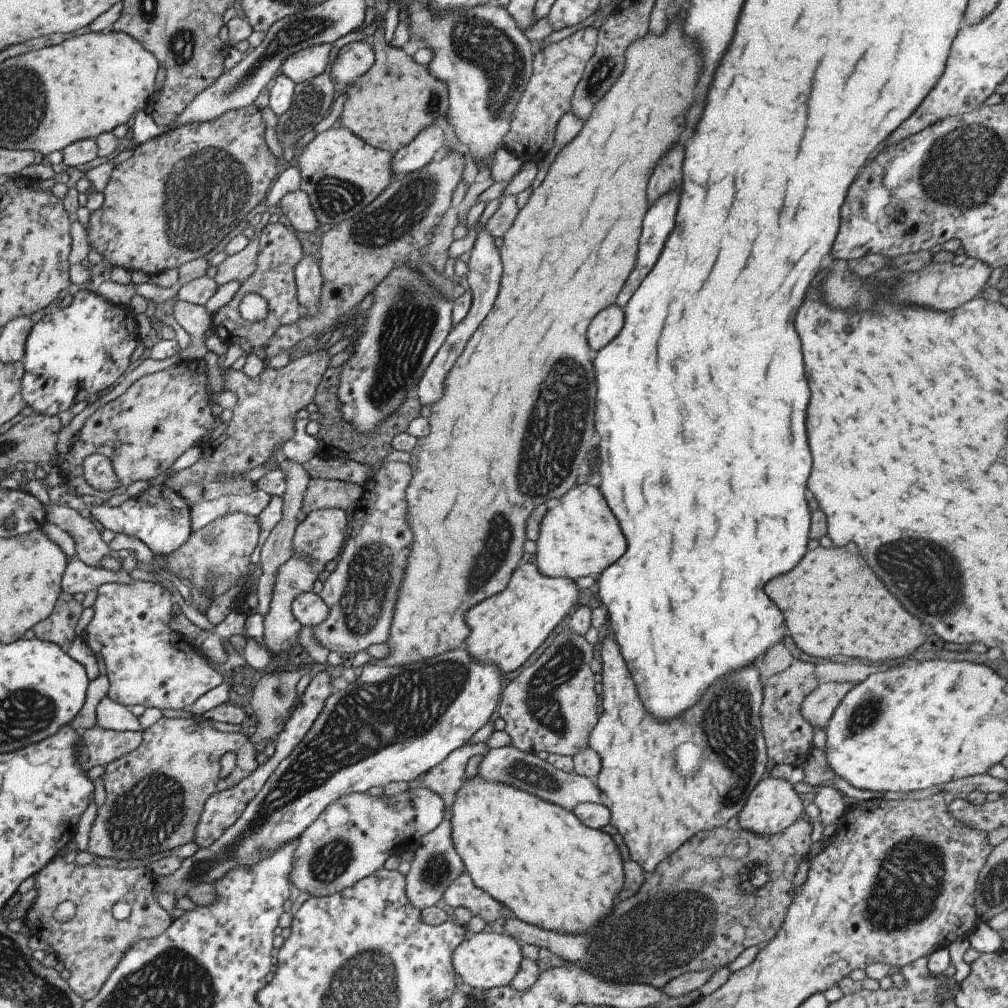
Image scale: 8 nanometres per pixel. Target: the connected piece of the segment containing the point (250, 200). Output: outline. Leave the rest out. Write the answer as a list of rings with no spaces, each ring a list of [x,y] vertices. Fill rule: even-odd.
[[[252,103],[250,106],[242,109],[230,109],[223,115],[217,116],[211,121],[196,121],[176,127],[155,137],[150,141],[143,143],[133,149],[131,158],[117,164],[112,171],[111,177],[103,190],[105,196],[104,202],[99,209],[91,212],[90,225],[87,230],[90,246],[94,247],[98,254],[108,260],[108,264],[113,267],[121,266],[129,272],[143,270],[149,275],[155,275],[164,270],[180,268],[184,263],[194,259],[202,259],[208,252],[222,244],[226,238],[234,234],[237,224],[242,224],[247,220],[248,214],[256,208],[261,202],[265,202],[270,184],[276,178],[278,172],[277,156],[269,149],[265,139],[266,123],[260,115],[260,109]]]

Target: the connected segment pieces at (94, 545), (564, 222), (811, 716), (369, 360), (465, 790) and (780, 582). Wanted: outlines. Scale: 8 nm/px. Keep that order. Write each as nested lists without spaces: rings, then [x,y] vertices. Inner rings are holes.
[[[50,504],[45,506],[47,522],[54,523],[74,539],[76,557],[91,567],[110,556],[109,544],[101,539],[101,533],[92,523],[90,516],[72,509],[69,505]]]
[[[674,16],[672,20],[668,20],[668,26],[666,30],[660,34],[660,36],[654,36],[654,34],[646,34],[646,36],[640,37],[639,39],[633,40],[624,51],[624,74],[619,76],[620,80],[616,80],[614,84],[608,89],[608,92],[604,93],[604,96],[594,105],[590,116],[585,120],[582,130],[568,143],[558,154],[555,156],[555,159],[552,161],[552,165],[548,169],[546,178],[542,181],[542,184],[538,188],[533,189],[531,196],[526,202],[525,206],[519,210],[517,217],[515,218],[514,224],[510,227],[510,230],[506,232],[503,236],[504,243],[502,247],[499,248],[499,253],[501,256],[501,261],[503,264],[503,273],[500,281],[500,294],[496,298],[496,304],[494,308],[488,312],[488,316],[482,320],[482,324],[478,326],[478,330],[472,334],[468,346],[464,348],[462,356],[456,360],[454,368],[450,370],[448,378],[446,378],[446,392],[444,392],[444,398],[440,402],[436,402],[432,406],[432,416],[430,416],[430,434],[426,438],[420,438],[418,440],[418,446],[415,446],[410,454],[411,461],[410,466],[412,466],[412,472],[414,472],[414,478],[412,478],[412,484],[408,486],[406,494],[408,494],[408,520],[412,524],[412,530],[414,530],[414,546],[412,546],[412,554],[410,554],[410,564],[407,564],[405,575],[401,584],[401,589],[399,590],[399,599],[397,600],[395,611],[393,612],[393,619],[391,624],[391,633],[386,644],[389,646],[389,655],[384,661],[386,665],[394,666],[406,666],[413,662],[420,662],[425,658],[442,655],[443,652],[453,651],[454,649],[460,648],[465,642],[465,638],[468,636],[469,628],[466,626],[464,615],[473,607],[476,606],[479,602],[482,602],[484,599],[495,595],[497,592],[502,592],[504,588],[507,587],[508,581],[512,578],[512,573],[518,568],[520,560],[524,552],[524,542],[528,539],[526,534],[526,523],[528,517],[532,514],[532,511],[540,504],[552,500],[552,498],[560,498],[565,492],[568,492],[576,482],[574,478],[578,478],[580,474],[580,466],[586,462],[586,458],[590,458],[590,450],[598,444],[598,436],[596,436],[596,430],[594,430],[594,396],[596,396],[596,386],[594,386],[594,368],[592,368],[592,356],[590,356],[590,346],[588,346],[588,340],[586,340],[586,328],[590,324],[590,320],[602,310],[602,308],[608,308],[610,304],[616,302],[620,290],[624,288],[624,282],[626,278],[630,276],[630,272],[634,270],[634,262],[636,262],[636,252],[638,252],[638,240],[640,240],[640,232],[642,232],[642,218],[644,218],[644,212],[646,212],[646,188],[648,188],[648,178],[656,166],[656,162],[670,150],[674,148],[674,144],[680,140],[680,136],[684,134],[686,130],[686,120],[684,120],[684,114],[688,112],[688,108],[694,104],[694,98],[696,98],[696,84],[698,84],[698,78],[700,78],[700,66],[704,64],[704,58],[700,54],[700,50],[696,48],[696,44],[684,36],[684,20],[680,16]],[[550,370],[560,370],[558,376],[554,378],[552,386],[550,386]]]
[[[837,682],[818,685],[801,704],[801,711],[812,726],[824,728],[844,695],[856,684]]]
[[[409,262],[406,266],[400,266],[396,269],[392,269],[392,272],[375,288],[374,293],[376,294],[375,302],[369,308],[369,315],[367,321],[359,326],[357,331],[358,337],[352,344],[352,355],[350,359],[345,362],[341,367],[340,386],[338,390],[339,403],[336,408],[341,412],[341,415],[350,421],[360,432],[369,433],[376,425],[379,425],[388,415],[391,415],[401,404],[403,400],[415,396],[414,392],[417,389],[417,384],[421,379],[421,376],[425,373],[426,367],[430,364],[432,358],[442,343],[447,339],[448,334],[453,329],[452,313],[453,313],[453,301],[445,300],[443,297],[436,296],[436,292],[422,281],[422,278],[409,268]]]
[[[476,775],[458,791],[452,811],[452,840],[473,883],[508,906],[526,924],[565,935],[596,928],[614,910],[614,898],[624,886],[623,861],[612,835],[582,824],[568,809],[523,790]]]
[[[850,546],[834,550],[824,548],[808,550],[796,568],[792,568],[788,574],[772,578],[766,584],[766,594],[782,610],[786,626],[796,646],[810,656],[818,658],[848,656],[848,658],[862,658],[868,662],[882,662],[908,656],[926,640],[922,624],[900,606],[900,602],[884,588],[884,584],[874,576],[874,572],[866,566],[866,562],[850,552]],[[826,572],[836,572],[836,580],[828,582],[824,576]]]

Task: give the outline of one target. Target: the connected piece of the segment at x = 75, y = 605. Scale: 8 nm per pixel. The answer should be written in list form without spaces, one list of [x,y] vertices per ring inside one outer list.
[[[61,592],[53,611],[33,628],[35,637],[61,647],[68,641],[73,642],[76,638],[75,626],[83,610],[73,595]]]

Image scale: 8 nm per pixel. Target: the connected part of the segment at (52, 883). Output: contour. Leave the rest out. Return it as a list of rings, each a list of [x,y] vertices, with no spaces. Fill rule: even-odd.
[[[60,855],[37,872],[37,894],[24,924],[32,936],[44,939],[52,946],[57,960],[64,962],[66,970],[72,973],[67,979],[70,988],[84,1002],[97,995],[134,943],[160,936],[173,923],[166,910],[158,904],[153,886],[153,875],[147,874],[144,868],[120,870],[116,867],[80,866],[75,862],[68,864]],[[126,894],[134,894],[130,915],[117,920],[112,915],[112,906],[125,901]],[[66,900],[74,902],[76,914],[67,923],[60,923],[52,914]]]

